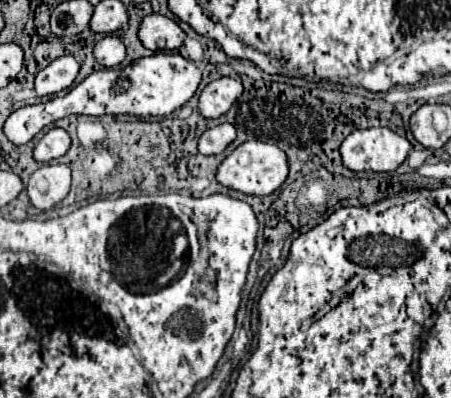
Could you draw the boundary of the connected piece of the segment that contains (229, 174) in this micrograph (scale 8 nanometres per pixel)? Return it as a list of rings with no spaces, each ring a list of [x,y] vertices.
[[[244,142],[240,144],[230,156],[222,160],[222,164],[216,170],[216,180],[218,184],[238,190],[242,194],[252,194],[252,196],[266,196],[272,194],[282,186],[282,182],[288,176],[288,160],[286,154],[276,148],[274,144],[264,144],[264,142]]]

